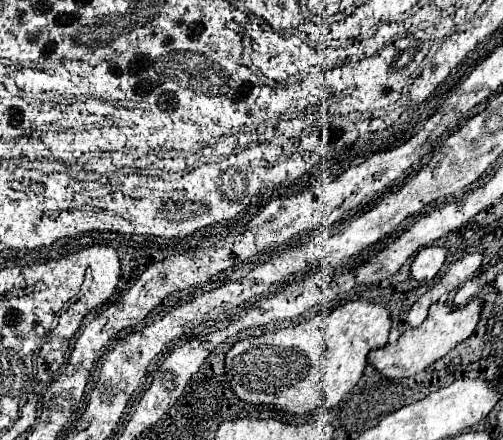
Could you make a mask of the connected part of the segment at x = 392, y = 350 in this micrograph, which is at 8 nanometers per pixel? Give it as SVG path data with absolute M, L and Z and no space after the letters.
M474 298L472 302L468 302L464 306L458 306L456 310L450 308L448 304L442 304L442 302L432 304L430 312L428 312L428 318L418 328L404 330L396 344L386 344L378 350L372 350L368 354L368 362L378 372L382 372L386 378L410 378L410 376L422 372L424 368L432 366L442 356L446 356L454 346L458 346L460 342L464 342L466 338L472 336L476 324L480 320L482 304L484 302L480 298Z

